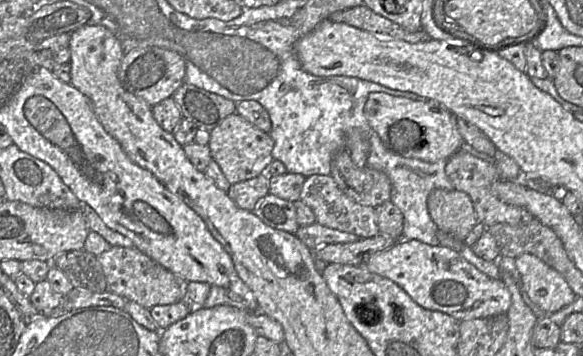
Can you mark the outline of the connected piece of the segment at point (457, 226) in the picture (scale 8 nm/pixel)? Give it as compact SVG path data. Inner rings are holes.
M434 189L428 196L427 207L438 229L461 241L478 223L472 200L462 191Z

